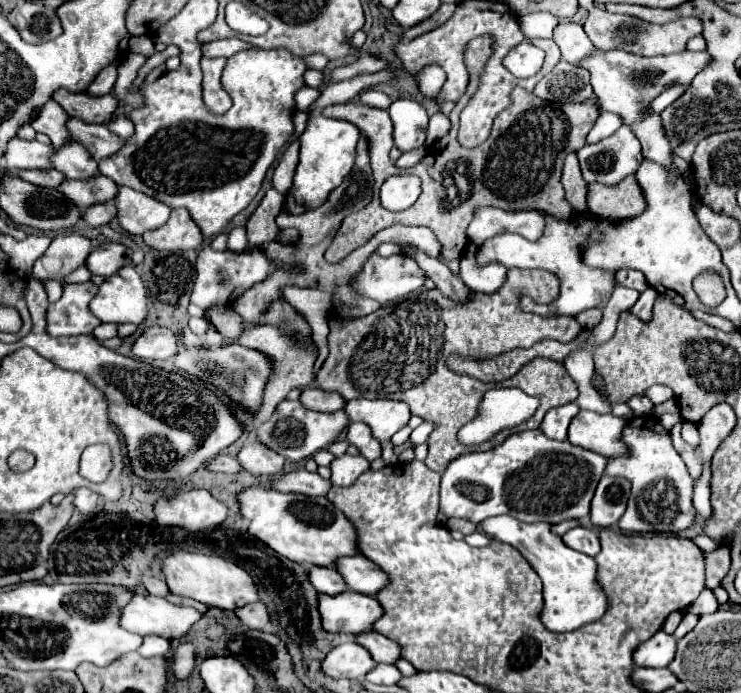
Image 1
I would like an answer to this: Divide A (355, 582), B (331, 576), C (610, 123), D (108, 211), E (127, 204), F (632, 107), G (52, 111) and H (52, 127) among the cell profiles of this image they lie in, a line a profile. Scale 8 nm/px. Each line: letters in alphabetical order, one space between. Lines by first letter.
A
B
C
D
E
F
G H

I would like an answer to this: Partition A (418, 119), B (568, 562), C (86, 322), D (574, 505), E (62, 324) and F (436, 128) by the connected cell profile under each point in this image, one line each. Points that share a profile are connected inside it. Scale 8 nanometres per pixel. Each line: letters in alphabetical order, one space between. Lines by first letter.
A
B
C E
D
F

